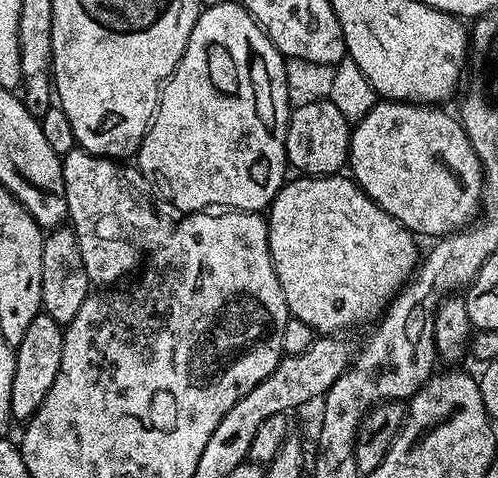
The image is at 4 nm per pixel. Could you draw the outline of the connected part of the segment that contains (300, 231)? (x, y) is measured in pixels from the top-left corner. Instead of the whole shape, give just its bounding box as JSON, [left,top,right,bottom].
[266,173,421,333]

